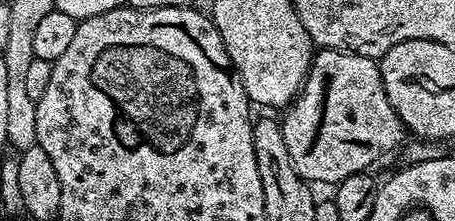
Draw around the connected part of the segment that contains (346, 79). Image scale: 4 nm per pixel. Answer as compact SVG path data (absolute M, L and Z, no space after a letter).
M319 50L310 64L306 84L283 115L286 116L281 116L280 122L284 145L288 145L288 157L292 157L296 173L314 185L337 185L348 177L369 172L370 166L377 159L384 158L404 136L402 118L396 109L392 109L392 101L388 101L378 63L368 57L351 55L348 51Z

